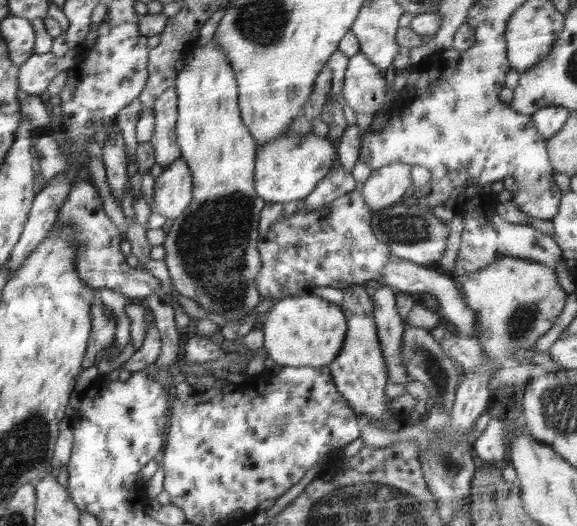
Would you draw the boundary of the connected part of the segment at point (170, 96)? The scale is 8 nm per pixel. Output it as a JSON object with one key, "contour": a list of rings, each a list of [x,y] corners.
{"contour":[[[175,87],[163,91],[153,105],[155,127],[150,139],[155,149],[155,162],[159,166],[168,166],[181,158],[181,148],[177,145],[176,121],[178,99]]]}

